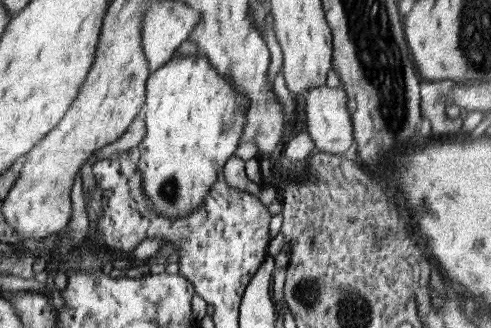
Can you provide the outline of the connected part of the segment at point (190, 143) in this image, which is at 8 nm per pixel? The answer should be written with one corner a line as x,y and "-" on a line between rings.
197,53
191,56
174,56
171,57
160,69
151,73
146,80
146,100
144,106
146,106
146,136
144,140
136,147
136,160
143,177
143,192
147,197
147,200
151,203
151,208
161,216
167,218
184,217
189,214
193,209
200,207
201,203
205,200
210,191
210,188
214,185
214,182
218,179
218,176
223,171
223,167
226,165
230,156
234,151
238,149
238,144
241,142
243,136
244,126
247,120
247,109
250,107
248,99
244,95
240,95
236,91
235,85
222,77
217,69
210,63
210,60
204,55

